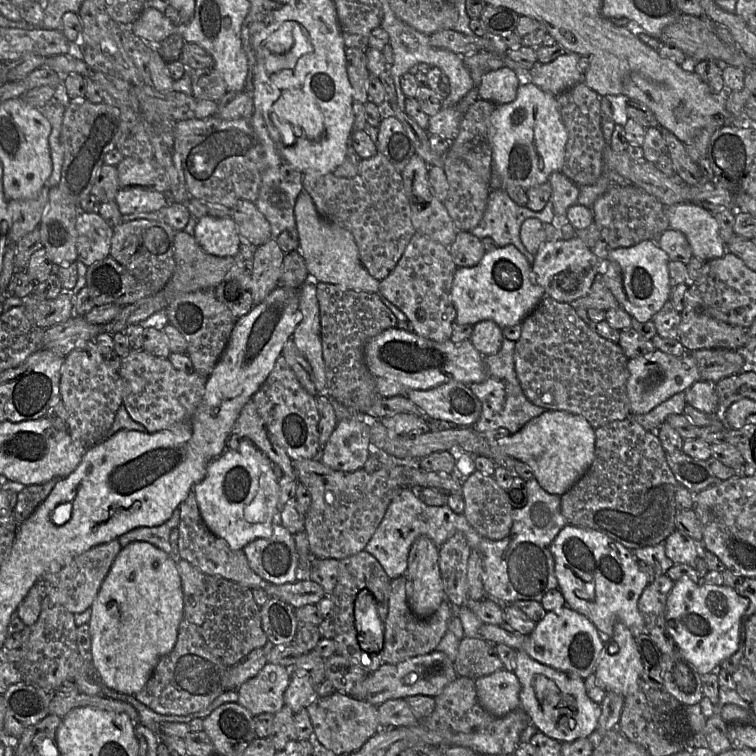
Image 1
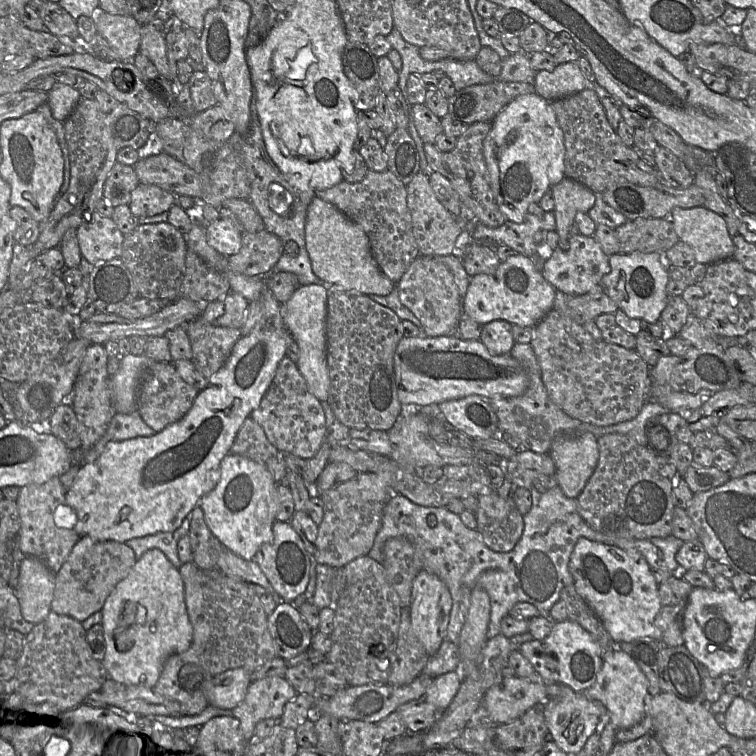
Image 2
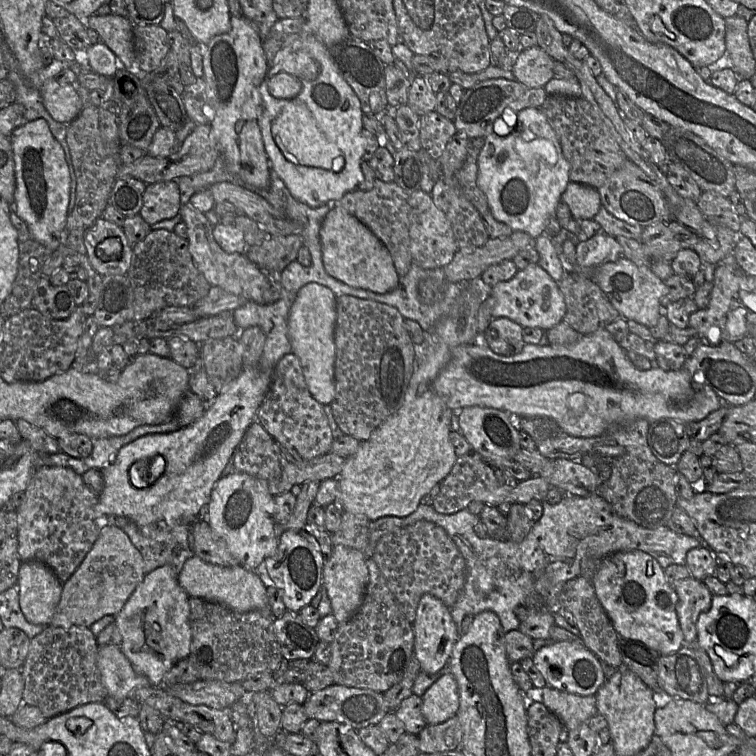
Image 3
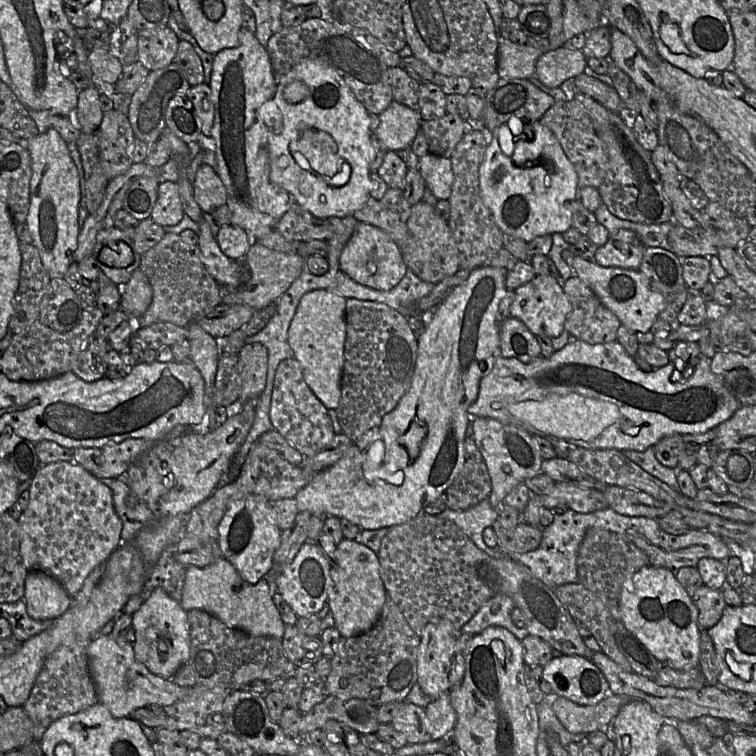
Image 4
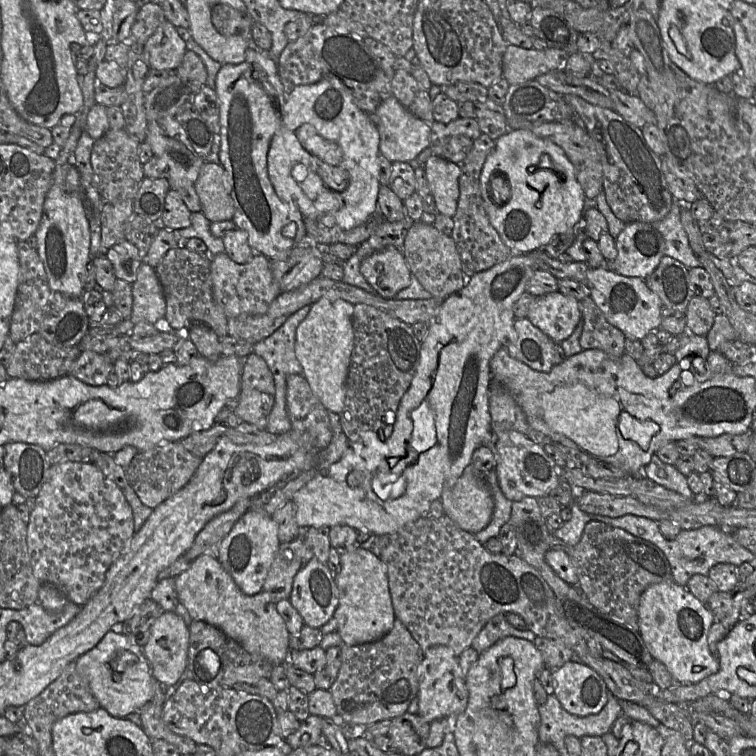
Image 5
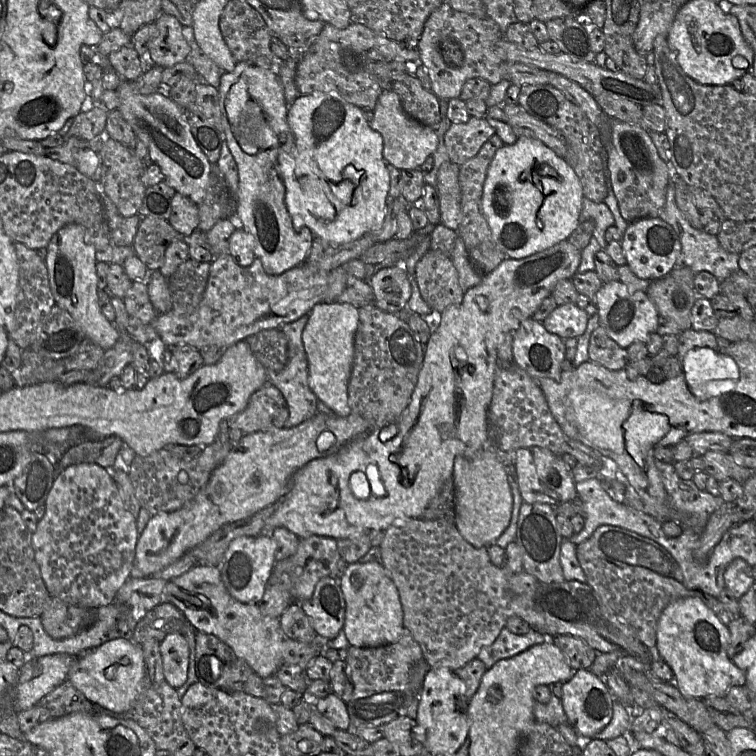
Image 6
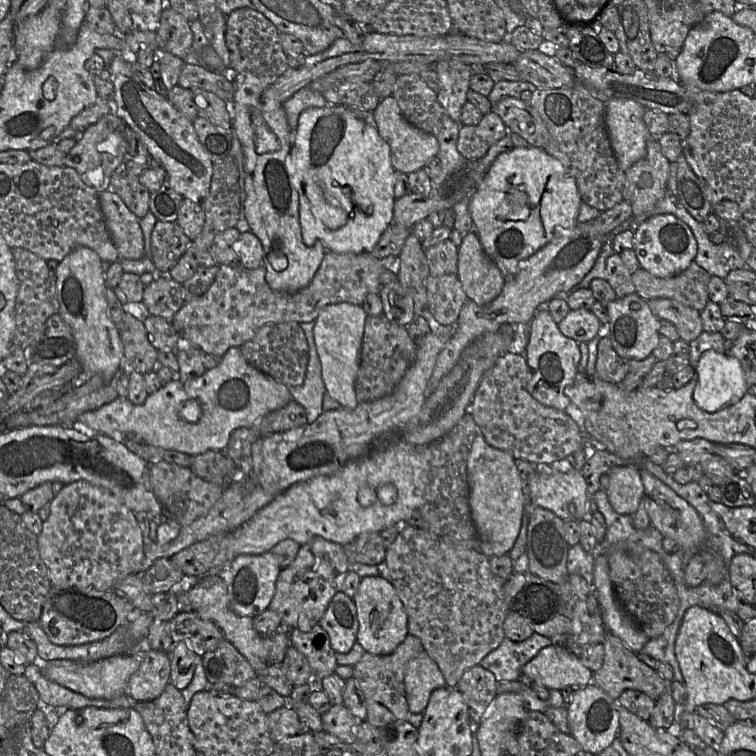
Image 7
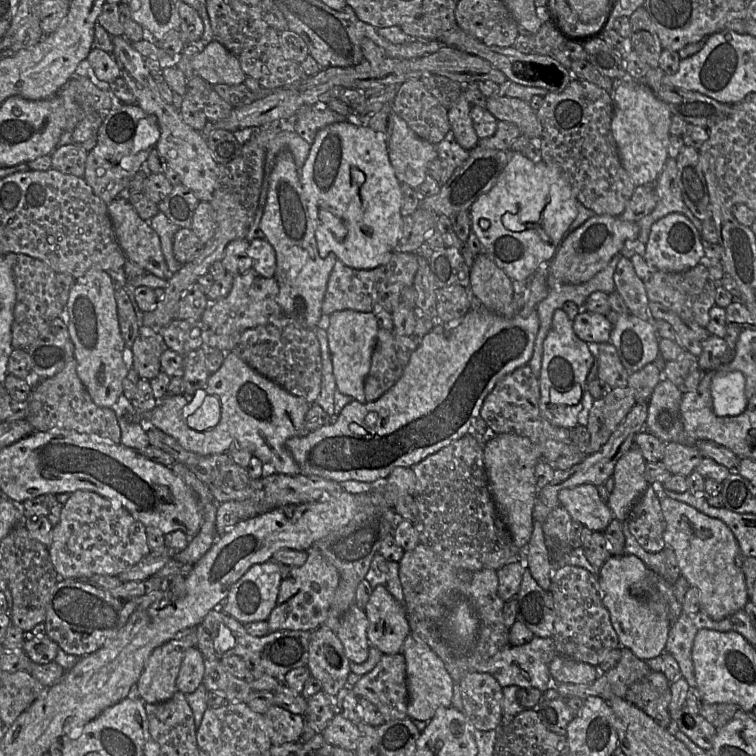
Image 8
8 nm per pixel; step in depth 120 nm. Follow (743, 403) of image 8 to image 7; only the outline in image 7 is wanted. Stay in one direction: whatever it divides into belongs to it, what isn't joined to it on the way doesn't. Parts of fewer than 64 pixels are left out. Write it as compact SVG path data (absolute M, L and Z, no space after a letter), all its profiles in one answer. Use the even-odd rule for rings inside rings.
M705 351L695 366L697 384L693 399L706 412L717 412L739 402L746 392L746 381L739 360L727 353Z

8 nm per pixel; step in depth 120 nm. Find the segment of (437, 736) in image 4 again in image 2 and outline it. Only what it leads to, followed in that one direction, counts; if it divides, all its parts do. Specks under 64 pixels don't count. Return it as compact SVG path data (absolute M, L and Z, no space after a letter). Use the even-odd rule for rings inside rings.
M450 671L434 677L424 694L425 701L438 712L444 711L456 695L461 680L460 671Z

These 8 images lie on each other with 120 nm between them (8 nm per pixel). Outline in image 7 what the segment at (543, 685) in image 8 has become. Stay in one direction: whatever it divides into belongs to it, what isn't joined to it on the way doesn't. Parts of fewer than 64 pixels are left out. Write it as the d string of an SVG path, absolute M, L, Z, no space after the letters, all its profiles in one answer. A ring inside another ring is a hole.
M535 632L520 642L505 637L496 649L481 660L479 665L491 671L498 682L520 680L523 667L541 649L550 645L552 645L550 638Z

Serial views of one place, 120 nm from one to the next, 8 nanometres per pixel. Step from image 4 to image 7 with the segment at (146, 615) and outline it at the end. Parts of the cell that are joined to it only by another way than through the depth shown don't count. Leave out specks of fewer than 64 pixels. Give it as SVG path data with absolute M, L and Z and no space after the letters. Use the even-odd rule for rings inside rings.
M183 641L174 643L168 654L171 662L170 683L181 691L193 678L197 654Z

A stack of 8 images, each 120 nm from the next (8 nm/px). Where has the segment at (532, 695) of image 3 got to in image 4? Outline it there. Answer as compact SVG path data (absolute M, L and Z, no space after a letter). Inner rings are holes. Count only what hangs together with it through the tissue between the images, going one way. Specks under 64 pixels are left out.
M609 694L595 705L579 705L554 695L552 708L565 729L573 734L588 735L611 724L622 707L632 700L627 695Z

